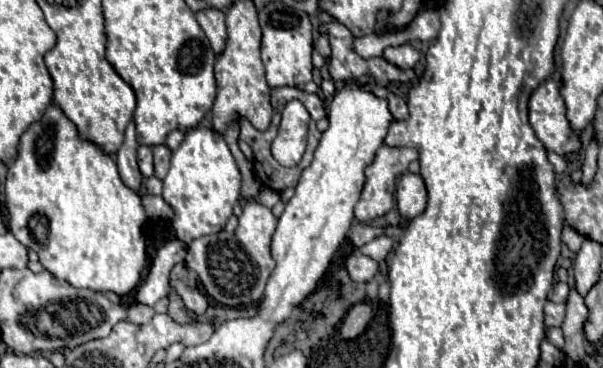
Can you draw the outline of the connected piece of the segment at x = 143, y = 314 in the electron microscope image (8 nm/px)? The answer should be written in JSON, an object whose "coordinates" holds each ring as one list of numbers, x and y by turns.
{"coordinates":[[132,304,128,308,128,320,134,322,134,324,148,324,154,316,154,310,150,306,144,306,144,304]]}

